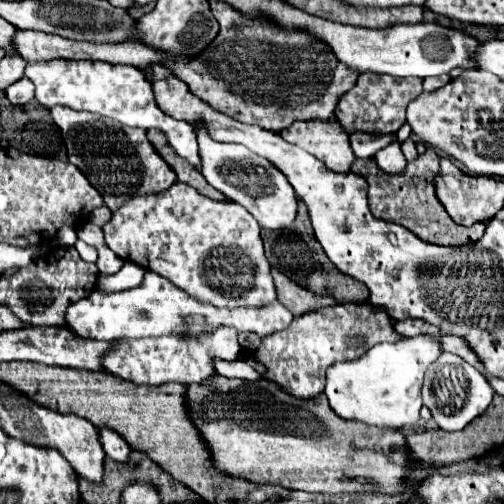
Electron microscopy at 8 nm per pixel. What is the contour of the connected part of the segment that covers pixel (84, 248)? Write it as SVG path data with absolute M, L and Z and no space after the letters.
M76 241L76 245L74 245L74 247L78 249L78 253L80 253L80 257L82 257L84 261L90 261L90 263L94 263L94 261L96 261L96 249L94 249L94 247L86 245L84 241Z

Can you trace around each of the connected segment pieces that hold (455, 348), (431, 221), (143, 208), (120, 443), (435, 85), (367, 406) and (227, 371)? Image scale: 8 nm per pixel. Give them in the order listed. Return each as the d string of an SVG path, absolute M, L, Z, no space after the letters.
M442 335L440 343L442 343L442 351L456 353L456 355L460 355L464 361L468 361L468 363L472 363L472 365L476 365L476 367L482 371L482 365L478 363L476 355L472 353L472 349L468 347L468 343L466 343L462 337L454 337L454 335Z
M428 149L424 155L418 157L418 161L408 163L406 169L396 175L384 173L374 159L356 159L352 171L368 179L370 185L368 201L374 217L406 227L426 243L434 243L434 245L476 243L484 235L484 223L476 223L474 227L458 227L458 223L450 219L450 215L434 195L434 179L438 175L438 163L440 163L440 155Z
M174 183L170 189L158 195L140 195L130 199L112 215L112 219L102 227L102 231L108 247L118 257L138 263L140 267L170 279L176 287L180 287L200 303L210 303L220 309L236 309L266 307L278 301L270 263L264 255L260 225L242 205L230 199L216 201L200 195L194 187L186 183Z
M100 429L100 441L102 441L102 447L106 451L106 455L116 461L116 463L128 463L130 461L130 447L128 443L114 431L110 429Z
M438 75L438 77L428 77L424 79L424 91L434 91L444 87L450 81L450 75Z
M432 335L406 337L396 343L378 343L360 359L332 363L326 371L326 397L342 419L360 421L382 429L416 427L422 409L422 379L426 367L440 355Z
M214 359L214 369L224 377L238 377L238 379L260 379L260 375L248 367L246 363L222 363L220 359Z

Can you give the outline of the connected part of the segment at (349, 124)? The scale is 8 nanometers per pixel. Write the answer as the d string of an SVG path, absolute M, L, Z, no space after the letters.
M364 73L356 85L340 99L336 107L336 119L348 135L362 131L382 135L386 131L398 131L406 123L406 105L422 93L422 79L394 79L390 75Z

